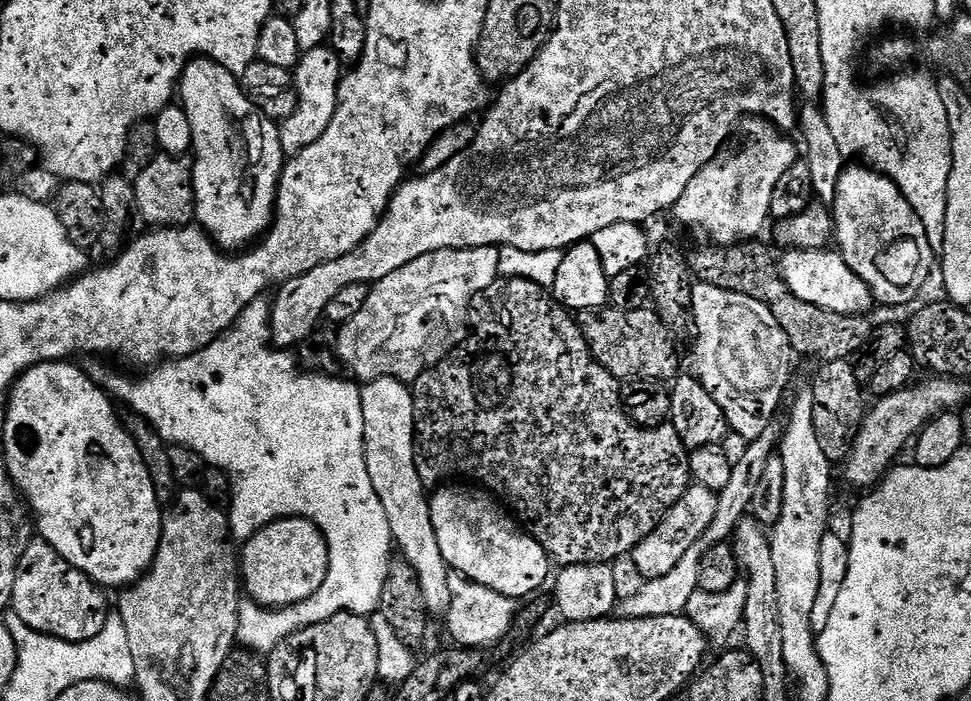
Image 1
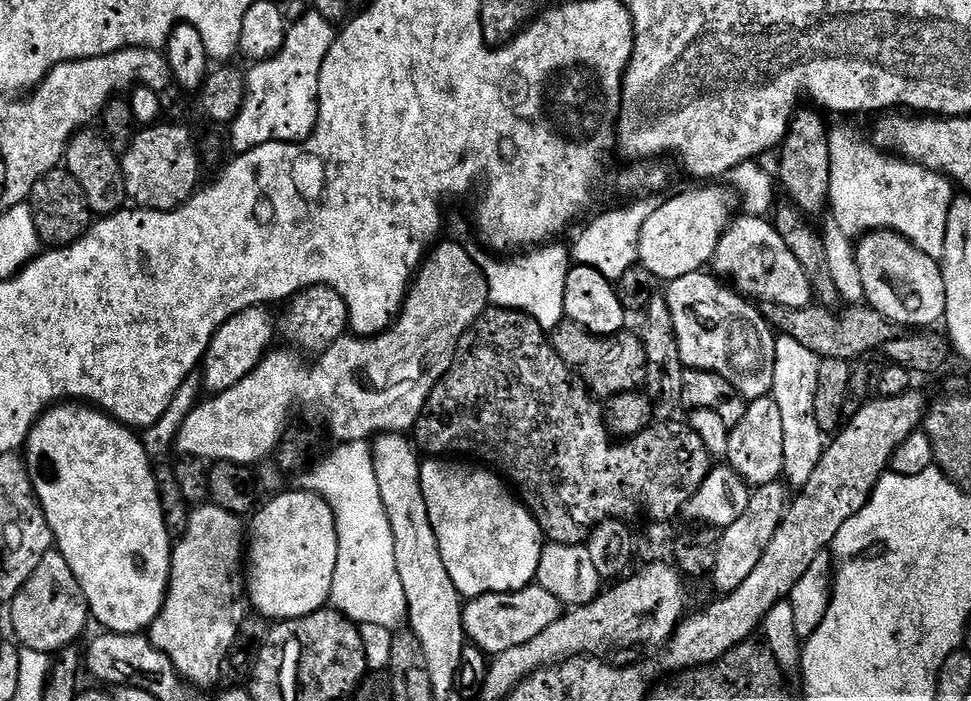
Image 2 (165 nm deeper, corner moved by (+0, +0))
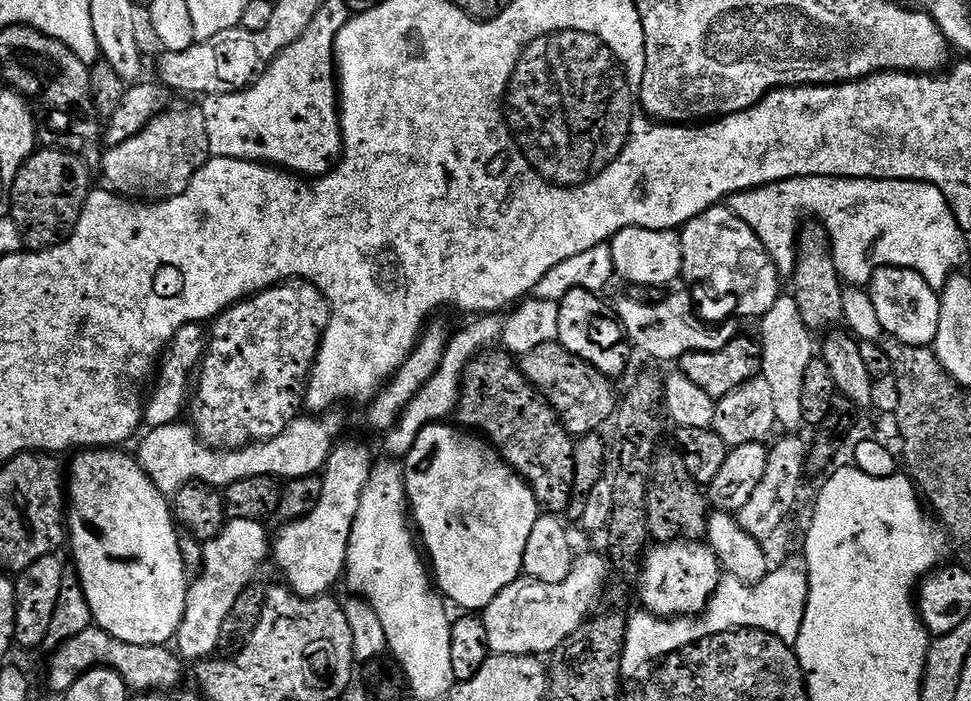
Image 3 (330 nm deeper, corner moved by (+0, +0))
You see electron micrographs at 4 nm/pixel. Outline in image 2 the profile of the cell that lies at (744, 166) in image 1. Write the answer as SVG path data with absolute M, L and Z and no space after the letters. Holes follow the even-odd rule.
M696 186L693 192L684 192L681 196L668 196L664 205L659 207L647 219L642 227L641 238L638 242L639 263L650 274L656 276L657 281L671 282L682 278L682 274L694 274L705 266L711 265L712 255L724 231L728 229L730 215L728 216L728 200L719 192L716 186Z

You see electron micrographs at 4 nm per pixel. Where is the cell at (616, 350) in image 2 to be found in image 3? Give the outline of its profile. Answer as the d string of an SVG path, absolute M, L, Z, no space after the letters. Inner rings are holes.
M558 342L537 346L521 355L518 367L525 380L552 405L565 430L573 438L599 433L616 412L618 392L616 396L612 389L613 381L582 358L570 354L570 350Z

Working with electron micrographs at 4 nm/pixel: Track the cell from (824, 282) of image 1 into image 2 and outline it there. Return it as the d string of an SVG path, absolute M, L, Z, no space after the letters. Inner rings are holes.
M746 215L739 219L733 219L722 234L712 255L711 267L717 268L715 271L721 277L729 276L735 291L753 301L781 304L787 308L809 307L813 303L810 282L798 258L786 250L786 242L782 242L771 219Z

